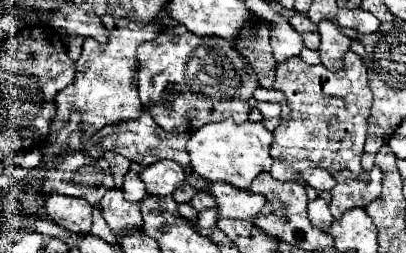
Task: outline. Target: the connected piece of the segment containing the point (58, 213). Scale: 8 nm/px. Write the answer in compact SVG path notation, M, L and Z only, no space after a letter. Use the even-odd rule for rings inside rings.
M62 194L48 196L46 216L74 234L90 234L92 206L84 198L72 198Z

